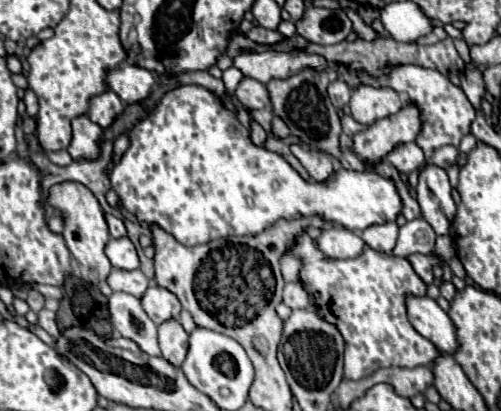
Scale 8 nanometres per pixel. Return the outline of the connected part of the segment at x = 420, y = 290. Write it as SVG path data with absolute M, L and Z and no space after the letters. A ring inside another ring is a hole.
M308 233L298 235L294 247L288 255L298 255L304 261L300 279L308 285L314 309L330 323L334 323L344 341L344 377L346 379L362 379L372 375L380 367L418 367L432 365L438 357L438 349L422 337L406 319L404 295L426 295L426 285L414 271L410 271L410 263L404 257L394 257L386 253L378 253L370 247L362 251L356 259L330 259L320 249L314 247Z

